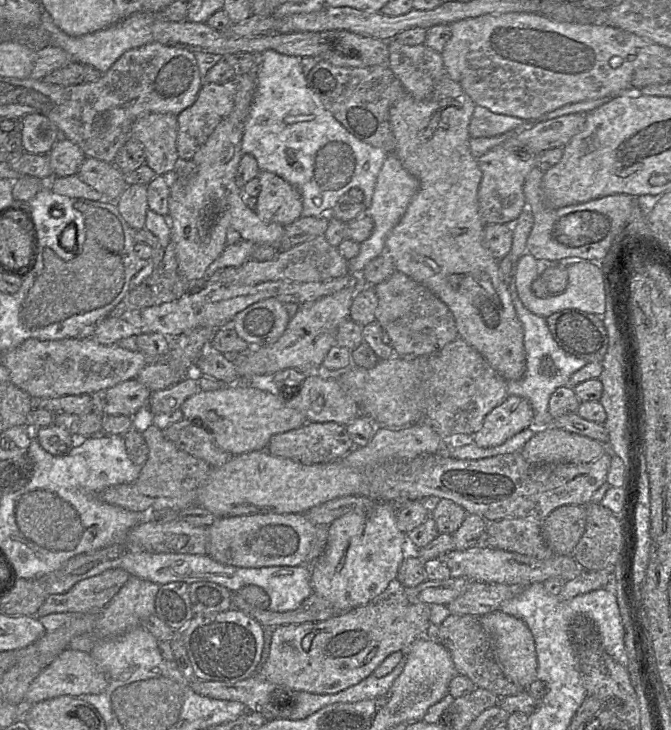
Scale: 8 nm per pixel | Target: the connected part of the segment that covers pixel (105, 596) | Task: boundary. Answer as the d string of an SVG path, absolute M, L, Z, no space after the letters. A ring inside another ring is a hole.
M115 568L84 579L66 593L49 595L36 616L65 612L98 613L110 603L129 577L126 570Z

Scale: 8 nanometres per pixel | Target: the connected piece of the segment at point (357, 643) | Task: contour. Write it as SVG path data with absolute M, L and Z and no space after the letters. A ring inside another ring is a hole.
M395 584L378 599L327 620L273 628L269 655L260 676L294 691L336 694L367 678L390 654L406 652L418 638L426 635L430 625L429 603L410 602L403 594L402 587Z

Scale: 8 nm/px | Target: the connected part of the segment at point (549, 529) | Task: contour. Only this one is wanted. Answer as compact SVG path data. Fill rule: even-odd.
M563 505L542 522L541 532L548 547L557 555L572 555L586 525L585 505Z

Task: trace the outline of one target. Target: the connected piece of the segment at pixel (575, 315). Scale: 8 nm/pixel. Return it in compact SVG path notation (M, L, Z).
M564 309L545 318L555 342L568 354L590 362L602 362L608 348L603 316Z

